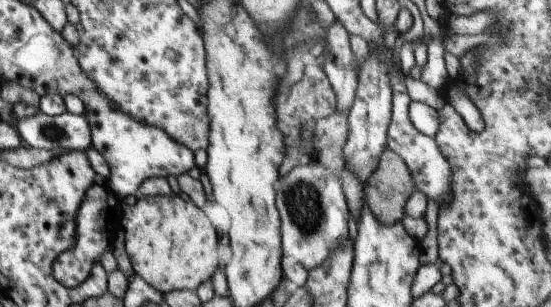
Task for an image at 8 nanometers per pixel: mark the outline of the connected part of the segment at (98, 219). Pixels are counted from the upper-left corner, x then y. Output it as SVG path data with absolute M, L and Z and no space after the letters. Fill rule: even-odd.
M95 183L89 187L77 212L75 247L61 252L51 265L51 275L57 284L64 285L67 289L75 289L89 277L95 261L100 261L101 255L111 249L116 232L121 226L121 208L121 200L111 189Z

